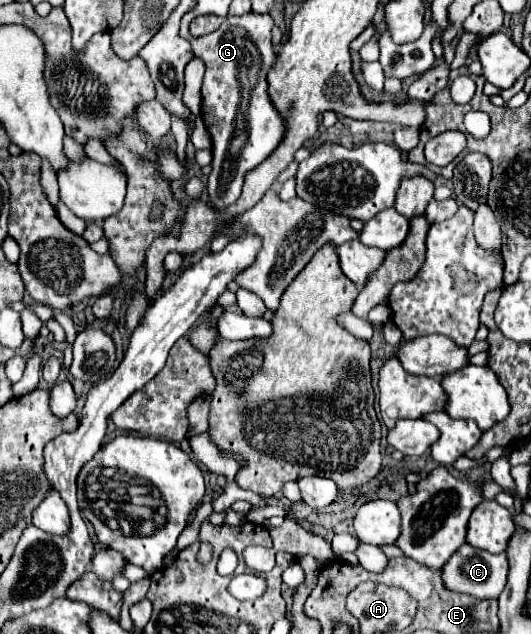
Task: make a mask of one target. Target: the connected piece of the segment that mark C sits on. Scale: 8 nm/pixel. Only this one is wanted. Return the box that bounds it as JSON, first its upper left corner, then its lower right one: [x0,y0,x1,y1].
[443,543,509,599]

